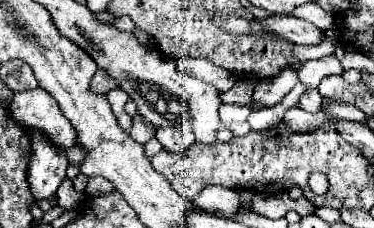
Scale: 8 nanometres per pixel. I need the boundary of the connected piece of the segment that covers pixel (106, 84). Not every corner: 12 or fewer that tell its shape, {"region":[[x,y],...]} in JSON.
{"region":[[99,71],[91,79],[89,91],[105,95],[117,83]]}

